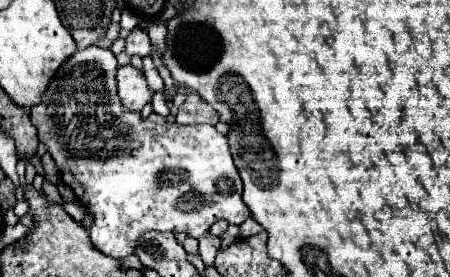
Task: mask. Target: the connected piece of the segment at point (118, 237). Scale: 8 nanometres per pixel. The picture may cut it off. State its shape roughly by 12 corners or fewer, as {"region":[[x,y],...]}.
{"region":[[68,57],[30,107],[122,259],[148,231],[250,217],[228,139],[128,111],[116,57]]}

